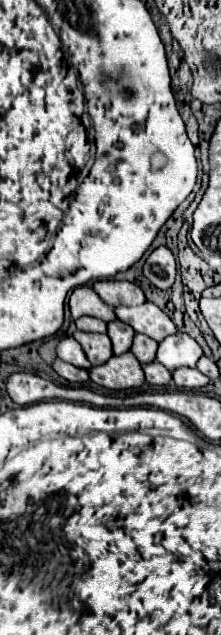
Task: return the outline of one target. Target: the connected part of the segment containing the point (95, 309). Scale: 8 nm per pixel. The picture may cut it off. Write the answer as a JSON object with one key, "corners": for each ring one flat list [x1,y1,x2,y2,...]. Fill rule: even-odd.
{"corners":[[77,287,77,289,71,293,71,297,69,297,69,307,71,307,73,319,79,319,79,317,83,317,83,315,99,317,99,319,103,319,105,323,117,319,113,307,109,307,107,303,103,303,101,297,99,297,91,287]]}

